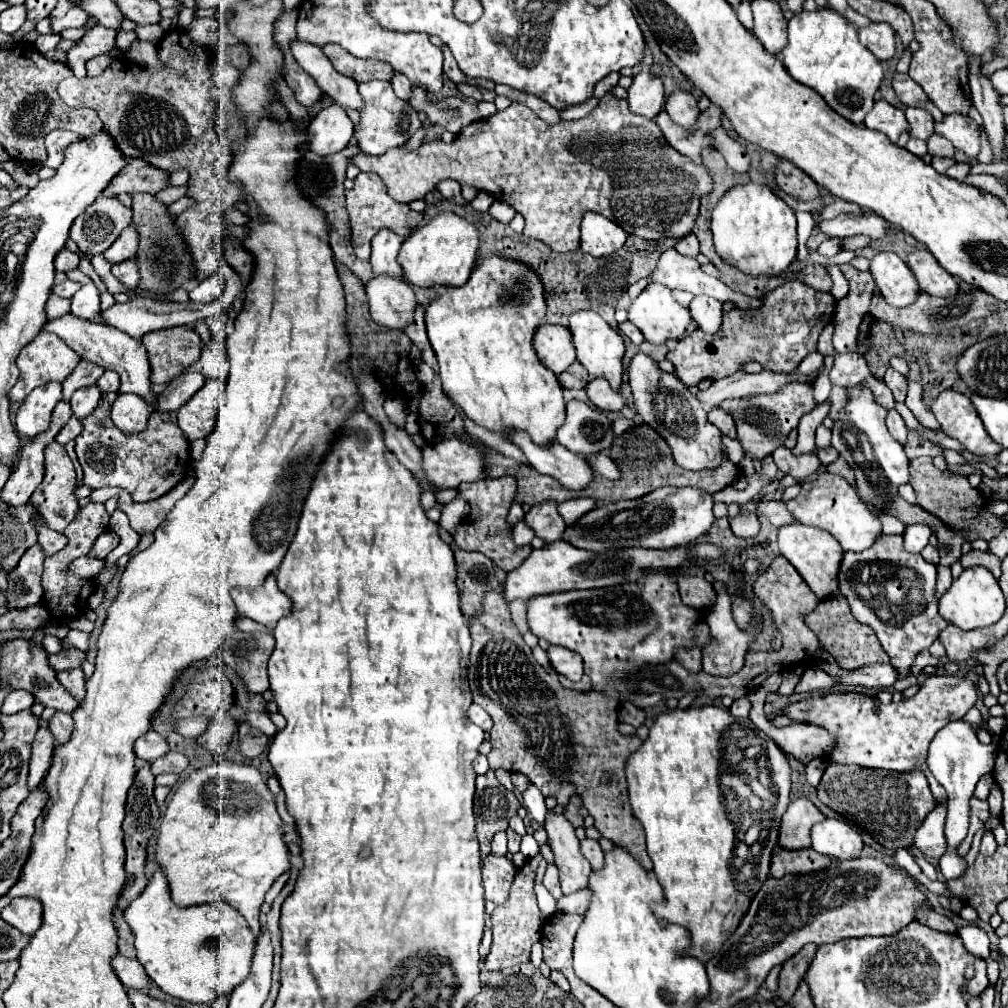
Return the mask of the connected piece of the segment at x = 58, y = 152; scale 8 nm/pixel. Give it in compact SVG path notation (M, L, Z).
M54 130L46 136L46 150L48 150L48 158L46 158L46 166L48 168L58 168L64 160L64 148L82 140L82 136L74 134L74 132L66 132L66 130Z

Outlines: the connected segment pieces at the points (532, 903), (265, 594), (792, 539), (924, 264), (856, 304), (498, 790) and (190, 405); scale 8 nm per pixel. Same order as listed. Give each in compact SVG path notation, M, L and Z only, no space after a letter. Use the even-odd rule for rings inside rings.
M536 854L534 858L528 858L522 868L518 868L512 890L510 890L510 898L502 906L496 906L496 910L492 914L494 940L492 940L490 954L486 956L486 962L484 962L488 970L502 970L508 966L528 962L530 952L532 952L532 944L536 944L540 940L540 930L542 930L544 918L542 918L542 912L536 904L536 894L532 890L534 874L536 874L540 860L542 860L542 854Z
M270 574L262 586L256 586L256 590L234 588L232 600L240 616L260 622L268 628L272 628L280 618L290 614L292 606L290 598L276 586L274 574Z
M790 524L782 526L778 534L778 548L780 554L800 572L800 576L806 580L810 590L822 600L838 594L838 570L842 562L842 548L836 538L832 538L828 532L804 526L804 524ZM836 582L836 586L834 586Z
M914 250L908 256L910 270L914 272L922 292L930 294L930 296L954 296L958 292L958 282L952 274L948 274L946 270L942 270L942 266L938 266L936 258L928 252L928 250Z
M840 264L840 272L850 282L850 292L844 300L836 302L834 348L838 352L854 352L858 326L870 310L870 300L874 296L876 282L870 272L860 272L852 264Z
M488 770L484 776L476 778L476 794L474 794L474 814L476 814L476 836L480 842L482 858L490 854L492 836L498 830L508 828L508 820L518 812L520 800L514 792L506 790Z
M218 378L214 382L206 382L180 410L178 410L178 426L184 436L192 442L196 438L206 438L216 424L218 398L224 394L226 378Z

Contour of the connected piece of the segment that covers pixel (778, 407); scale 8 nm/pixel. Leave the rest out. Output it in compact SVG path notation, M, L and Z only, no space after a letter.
M792 382L784 386L776 394L760 394L760 396L750 396L750 398L740 398L734 400L734 422L738 430L738 440L746 448L746 460L738 464L742 474L750 476L754 474L754 460L764 460L770 456L778 446L784 444L786 436L798 428L798 422L804 414L814 410L814 396L812 396L812 386L810 384L798 384Z

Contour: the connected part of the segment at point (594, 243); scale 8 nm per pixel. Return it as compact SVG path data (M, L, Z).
M596 212L584 214L580 248L584 252L588 252L590 256L596 256L596 258L610 256L624 246L626 238L628 238L628 234L620 226L610 222L608 218L604 218Z

